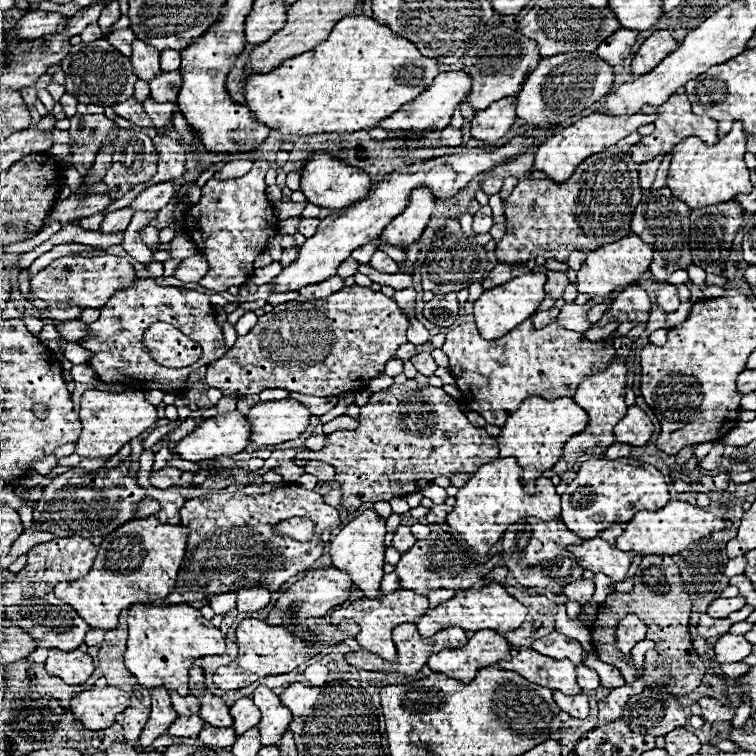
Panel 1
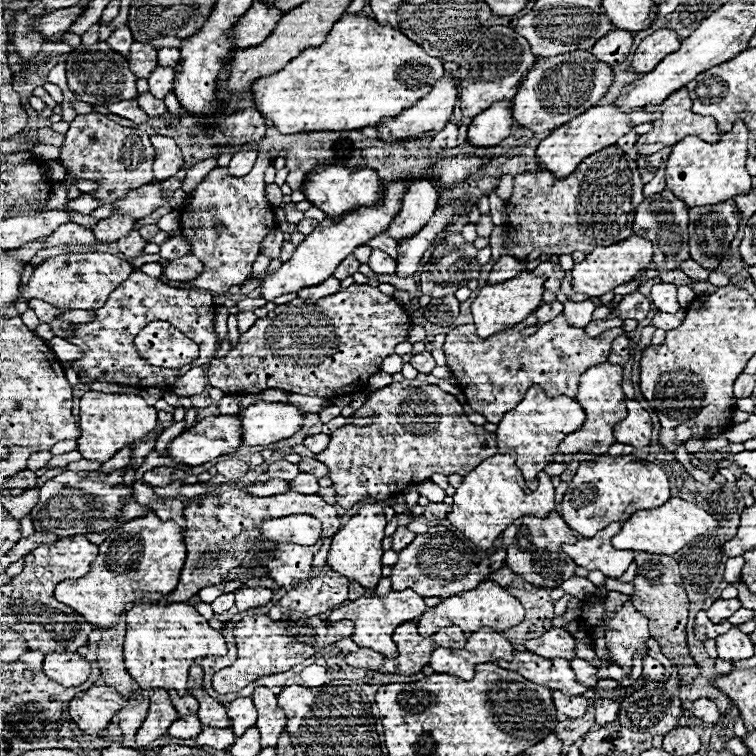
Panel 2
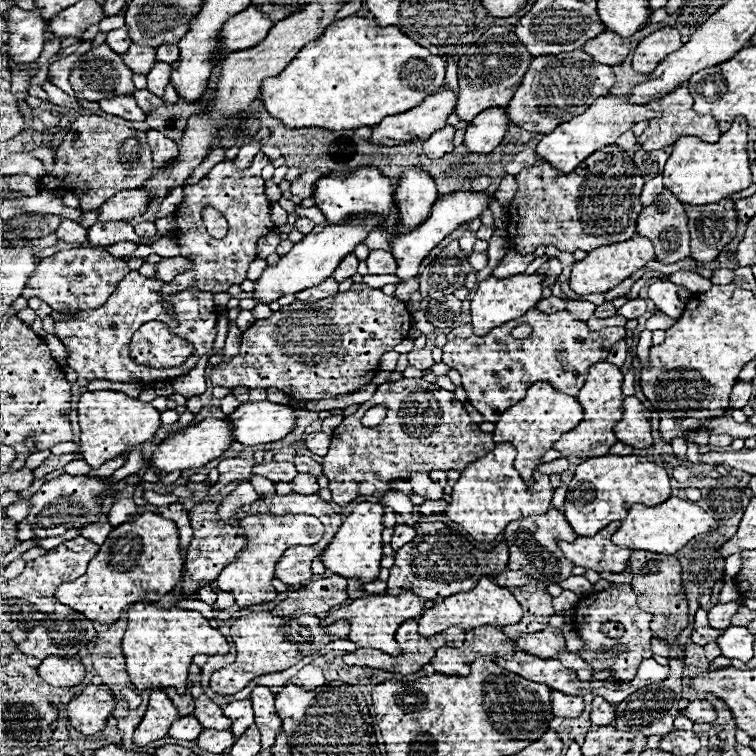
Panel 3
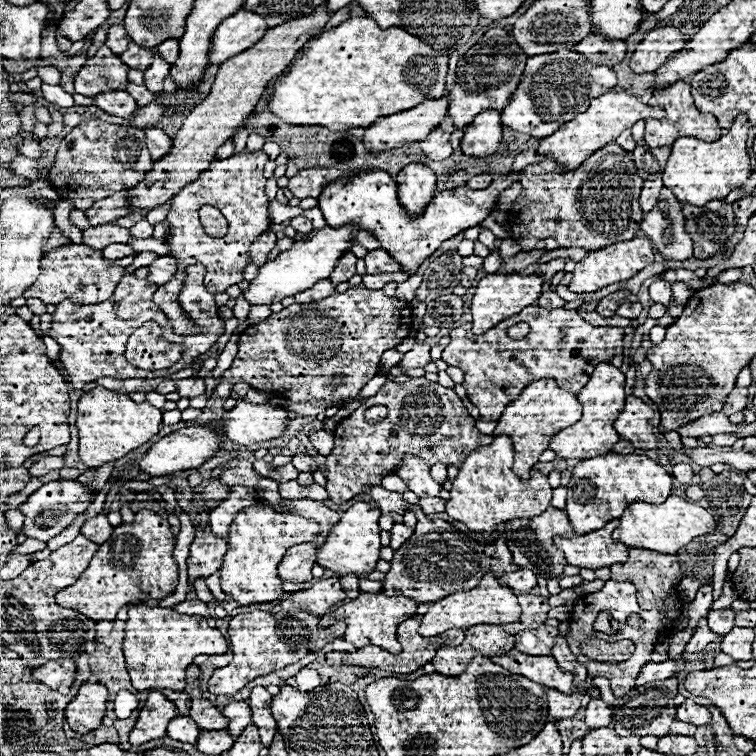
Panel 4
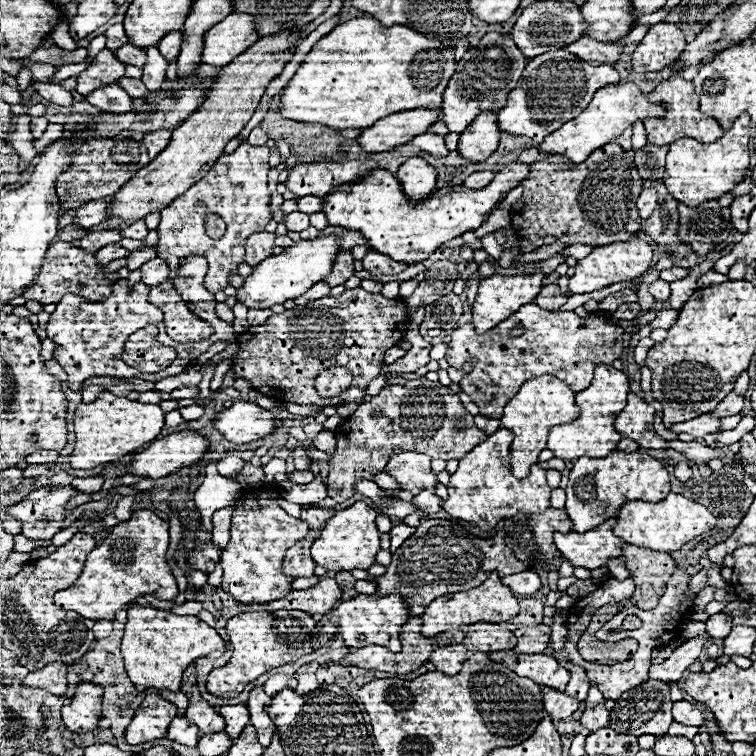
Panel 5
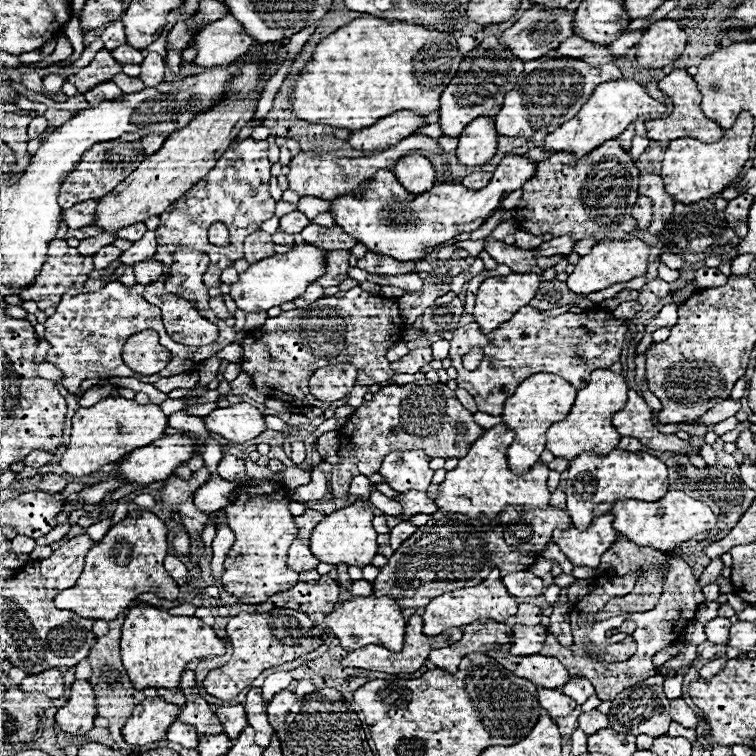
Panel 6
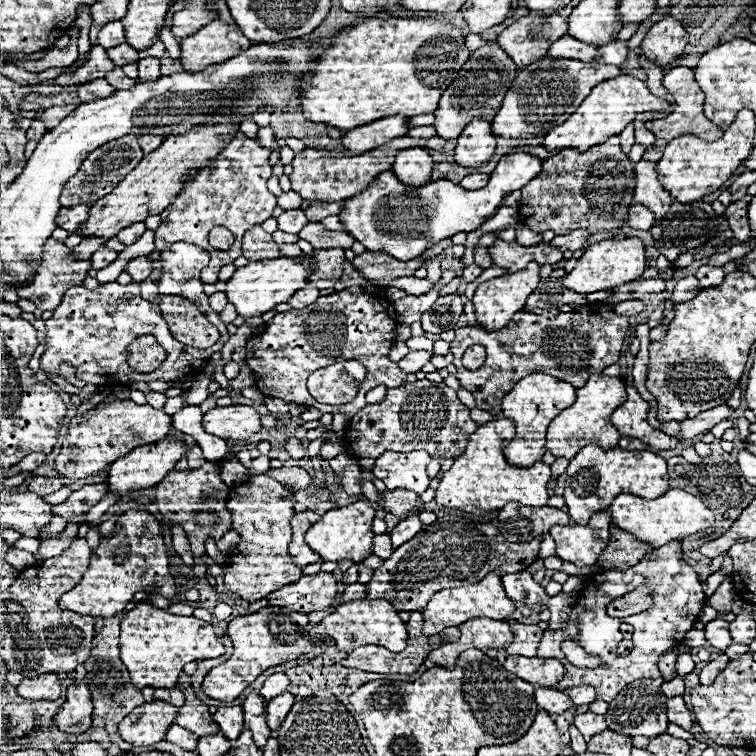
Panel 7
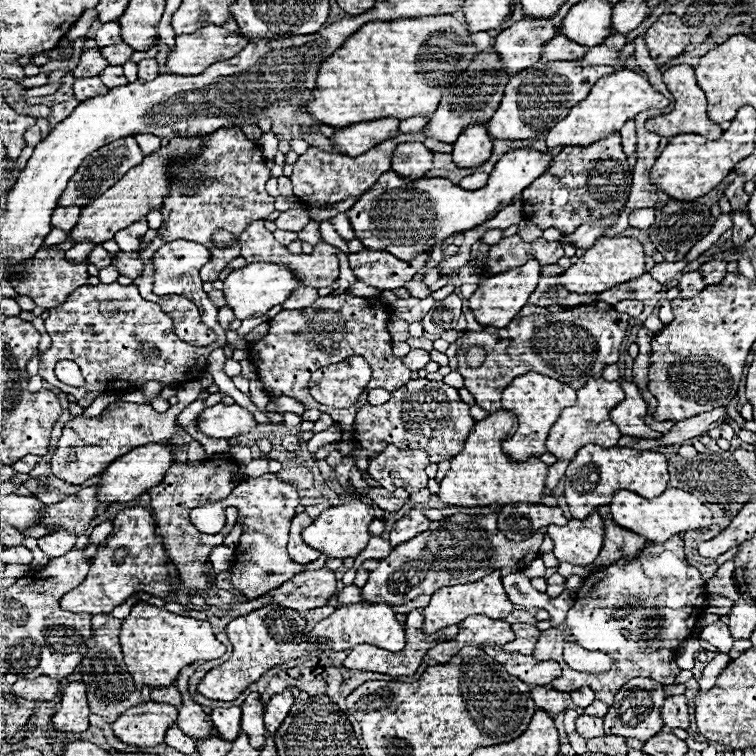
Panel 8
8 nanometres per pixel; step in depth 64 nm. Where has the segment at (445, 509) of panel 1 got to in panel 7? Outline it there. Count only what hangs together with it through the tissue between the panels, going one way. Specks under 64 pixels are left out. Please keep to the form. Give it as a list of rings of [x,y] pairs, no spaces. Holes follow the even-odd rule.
[[[386,490],[382,492],[382,504],[384,510],[390,510],[390,514],[398,518],[406,518],[414,510],[424,510],[424,504],[418,500],[418,494],[408,492],[408,490]]]

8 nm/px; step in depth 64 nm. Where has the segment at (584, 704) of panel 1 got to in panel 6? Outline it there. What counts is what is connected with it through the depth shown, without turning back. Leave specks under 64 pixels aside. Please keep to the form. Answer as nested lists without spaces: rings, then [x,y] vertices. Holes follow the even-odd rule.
[[[538,688],[538,702],[542,708],[548,710],[552,718],[568,716],[576,708],[576,702],[570,696],[562,694],[560,690],[550,690],[550,688]]]

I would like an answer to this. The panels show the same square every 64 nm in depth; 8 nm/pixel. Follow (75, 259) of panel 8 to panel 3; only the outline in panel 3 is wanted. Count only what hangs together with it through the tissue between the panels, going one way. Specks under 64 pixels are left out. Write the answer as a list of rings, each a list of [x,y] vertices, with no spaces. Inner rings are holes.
[[[96,222],[88,228],[88,242],[92,246],[110,246],[116,242],[138,242],[138,244],[151,244],[161,237],[158,235],[152,238],[139,237],[134,234],[134,228],[126,222]]]

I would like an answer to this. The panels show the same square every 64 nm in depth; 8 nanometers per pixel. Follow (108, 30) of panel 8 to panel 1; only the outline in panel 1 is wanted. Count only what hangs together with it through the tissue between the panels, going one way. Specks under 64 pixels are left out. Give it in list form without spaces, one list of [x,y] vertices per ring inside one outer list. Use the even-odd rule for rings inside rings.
[[[124,28],[124,30],[116,30],[112,34],[106,36],[106,40],[124,56],[130,56],[130,44],[136,40],[134,32],[130,28]]]

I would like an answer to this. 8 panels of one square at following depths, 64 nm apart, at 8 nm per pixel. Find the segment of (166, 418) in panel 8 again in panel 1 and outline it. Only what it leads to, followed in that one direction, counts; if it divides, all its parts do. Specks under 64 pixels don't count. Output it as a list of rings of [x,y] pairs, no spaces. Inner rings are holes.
[[[86,390],[82,396],[82,404],[80,404],[82,434],[76,440],[76,452],[84,458],[110,458],[122,446],[126,446],[132,438],[152,428],[156,420],[158,420],[156,406],[148,404],[140,390],[126,390],[120,394]]]

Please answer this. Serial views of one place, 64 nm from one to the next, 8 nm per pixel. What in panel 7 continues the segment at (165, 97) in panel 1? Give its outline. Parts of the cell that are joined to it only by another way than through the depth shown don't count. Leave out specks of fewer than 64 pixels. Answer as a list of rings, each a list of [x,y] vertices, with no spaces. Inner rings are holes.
[[[152,56],[142,58],[142,60],[138,60],[138,70],[140,70],[140,74],[138,74],[140,82],[142,82],[142,78],[154,80],[154,78],[160,76],[160,60],[152,58]]]

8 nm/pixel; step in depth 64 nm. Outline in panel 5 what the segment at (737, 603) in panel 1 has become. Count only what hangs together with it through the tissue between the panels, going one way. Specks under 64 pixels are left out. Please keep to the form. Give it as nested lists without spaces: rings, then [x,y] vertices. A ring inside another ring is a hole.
[[[722,612],[714,614],[706,620],[706,632],[714,640],[724,640],[726,634],[730,634],[730,626],[732,626],[732,618]]]

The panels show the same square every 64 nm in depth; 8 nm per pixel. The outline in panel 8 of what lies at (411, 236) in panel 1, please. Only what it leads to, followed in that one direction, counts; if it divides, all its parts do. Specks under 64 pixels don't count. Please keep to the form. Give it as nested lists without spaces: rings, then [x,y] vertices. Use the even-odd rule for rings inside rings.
[[[402,142],[394,148],[392,170],[402,178],[422,178],[432,168],[432,152],[422,142]]]

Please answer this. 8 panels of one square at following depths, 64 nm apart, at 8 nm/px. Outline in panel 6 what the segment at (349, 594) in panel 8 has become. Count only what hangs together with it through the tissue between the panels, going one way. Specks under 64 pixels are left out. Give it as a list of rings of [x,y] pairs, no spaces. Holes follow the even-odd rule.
[[[358,580],[358,582],[354,582],[352,586],[350,586],[350,596],[370,596],[372,594],[372,586],[370,586],[370,582],[366,582],[366,580]]]

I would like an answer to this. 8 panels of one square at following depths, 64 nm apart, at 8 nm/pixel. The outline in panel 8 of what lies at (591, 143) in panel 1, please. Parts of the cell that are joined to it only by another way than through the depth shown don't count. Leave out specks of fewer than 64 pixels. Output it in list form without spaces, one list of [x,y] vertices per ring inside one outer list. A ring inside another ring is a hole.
[[[622,68],[616,70],[614,74],[602,76],[590,90],[590,94],[586,96],[586,100],[578,102],[574,108],[570,108],[568,116],[564,120],[560,120],[554,128],[548,130],[546,134],[546,144],[548,148],[556,148],[556,146],[588,146],[590,142],[602,140],[606,136],[606,132],[614,132],[620,130],[620,126],[634,118],[636,114],[650,110],[650,108],[666,108],[670,104],[668,98],[664,98],[660,92],[656,92],[652,88],[652,84],[640,76],[634,70]]]

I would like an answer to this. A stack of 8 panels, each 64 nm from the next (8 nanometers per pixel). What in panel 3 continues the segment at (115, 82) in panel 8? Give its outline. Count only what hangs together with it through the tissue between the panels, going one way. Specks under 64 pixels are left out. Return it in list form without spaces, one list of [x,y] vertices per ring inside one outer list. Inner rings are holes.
[[[134,90],[134,98],[138,102],[138,106],[144,110],[144,112],[150,112],[154,108],[158,108],[162,104],[162,98],[150,94],[148,90]]]

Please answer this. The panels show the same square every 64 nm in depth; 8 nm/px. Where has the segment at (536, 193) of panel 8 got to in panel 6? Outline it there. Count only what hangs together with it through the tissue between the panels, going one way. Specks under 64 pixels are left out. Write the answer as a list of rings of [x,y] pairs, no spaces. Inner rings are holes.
[[[608,140],[602,146],[588,152],[584,158],[576,158],[570,152],[556,152],[548,160],[538,164],[538,170],[526,186],[522,186],[522,202],[516,208],[516,226],[520,230],[528,230],[534,236],[540,234],[554,234],[554,236],[572,236],[578,240],[596,238],[600,240],[620,240],[630,236],[636,228],[634,220],[630,218],[630,210],[638,198],[638,168],[634,166],[630,154],[620,148],[618,140]]]

